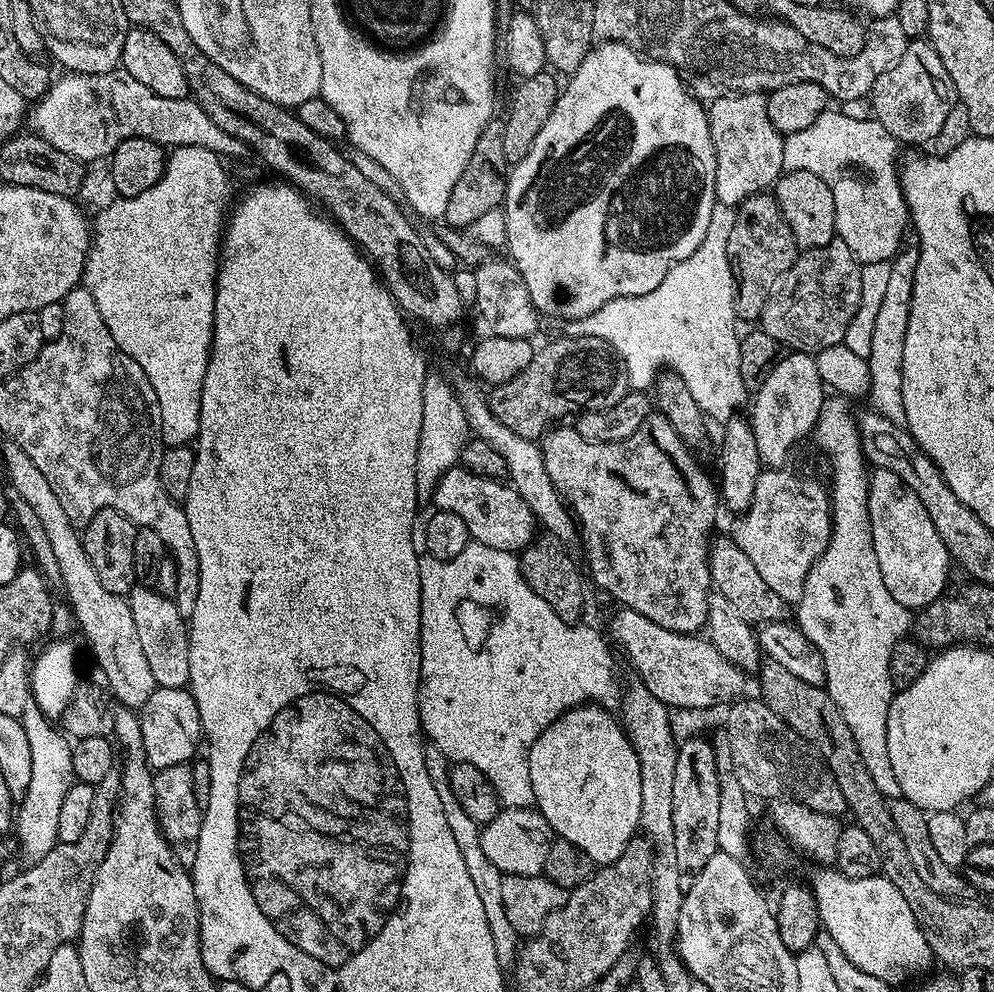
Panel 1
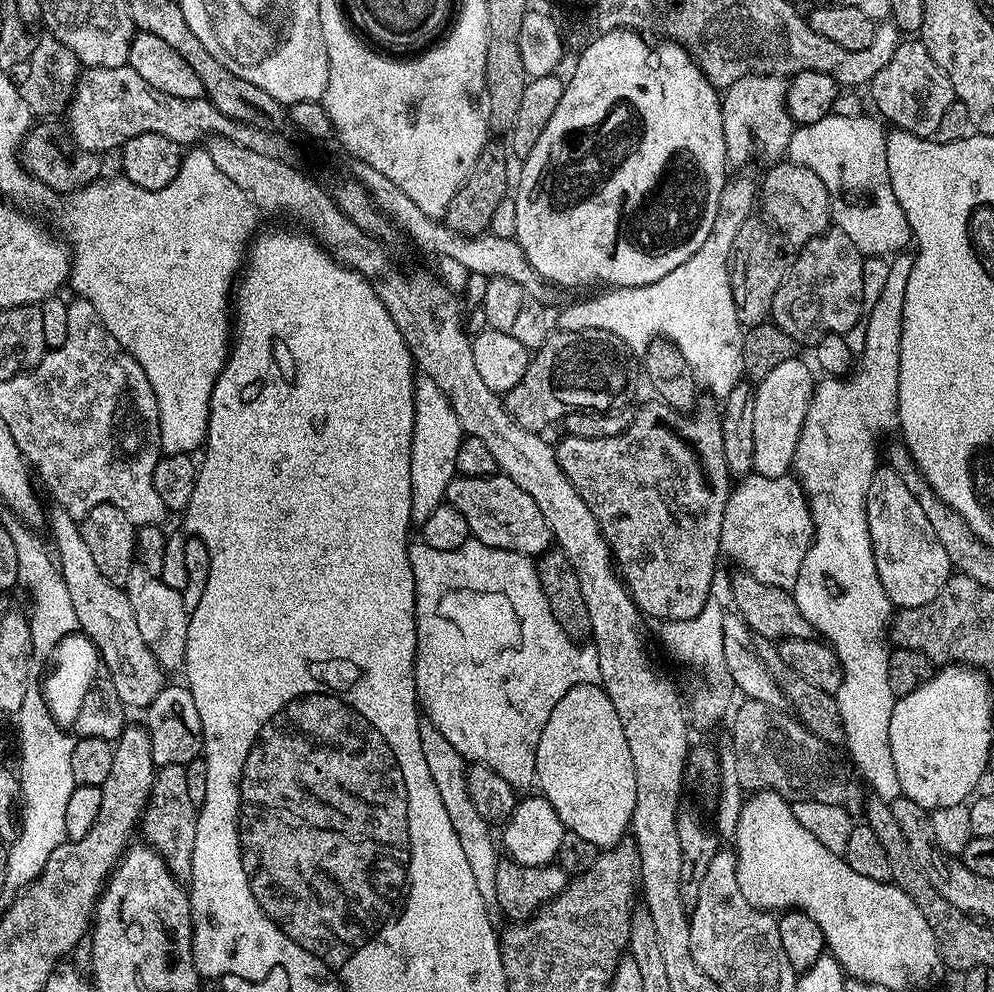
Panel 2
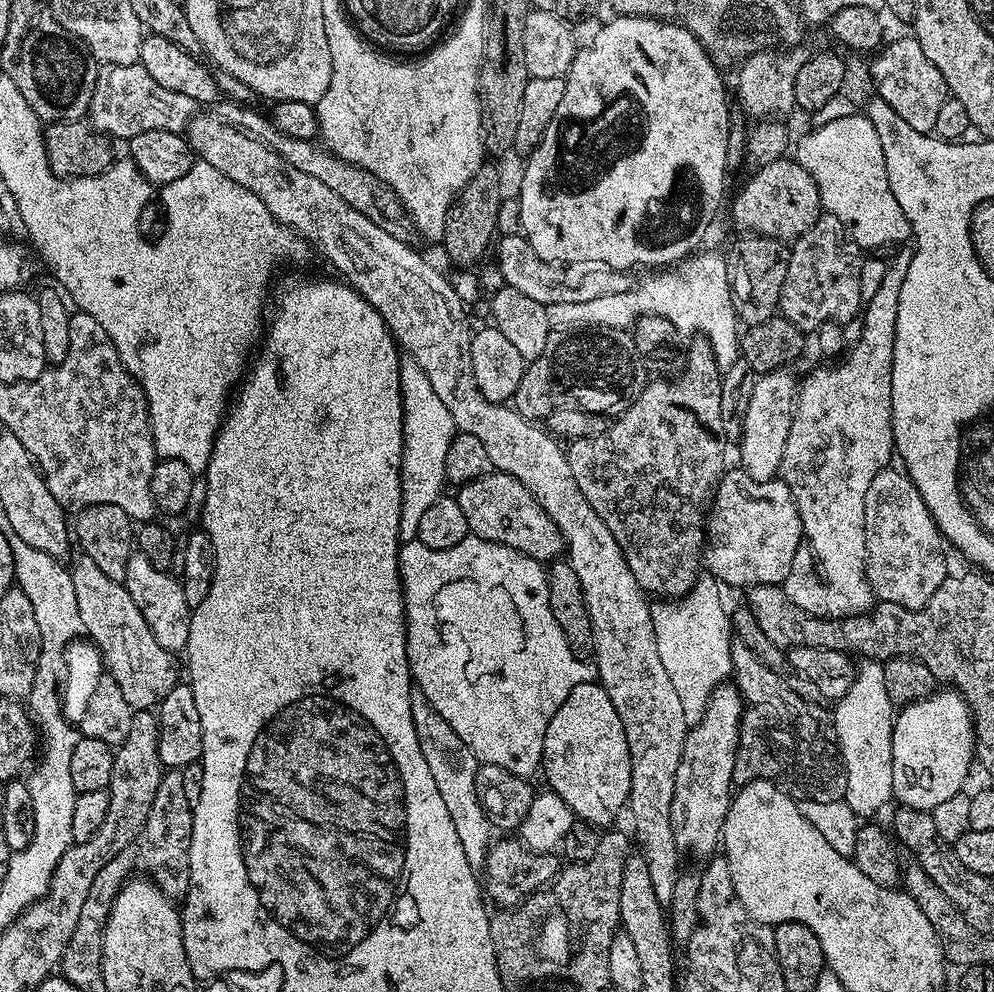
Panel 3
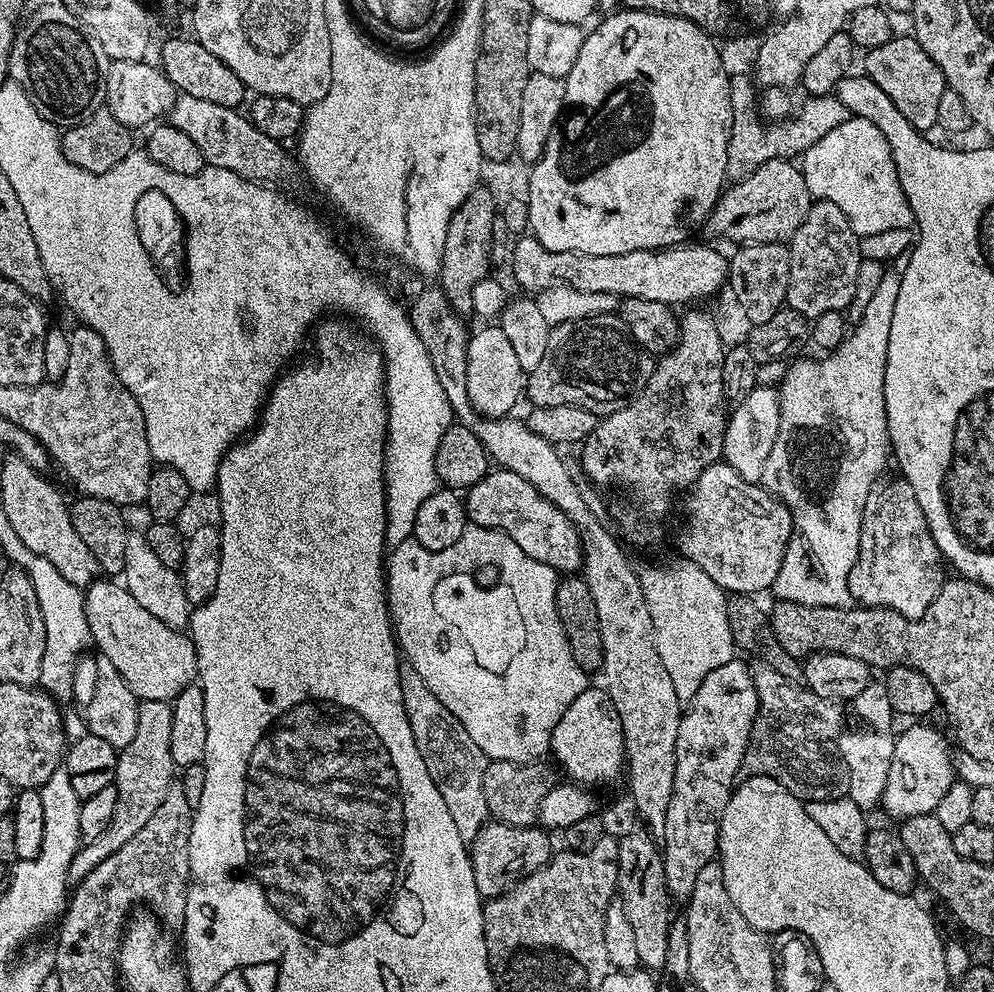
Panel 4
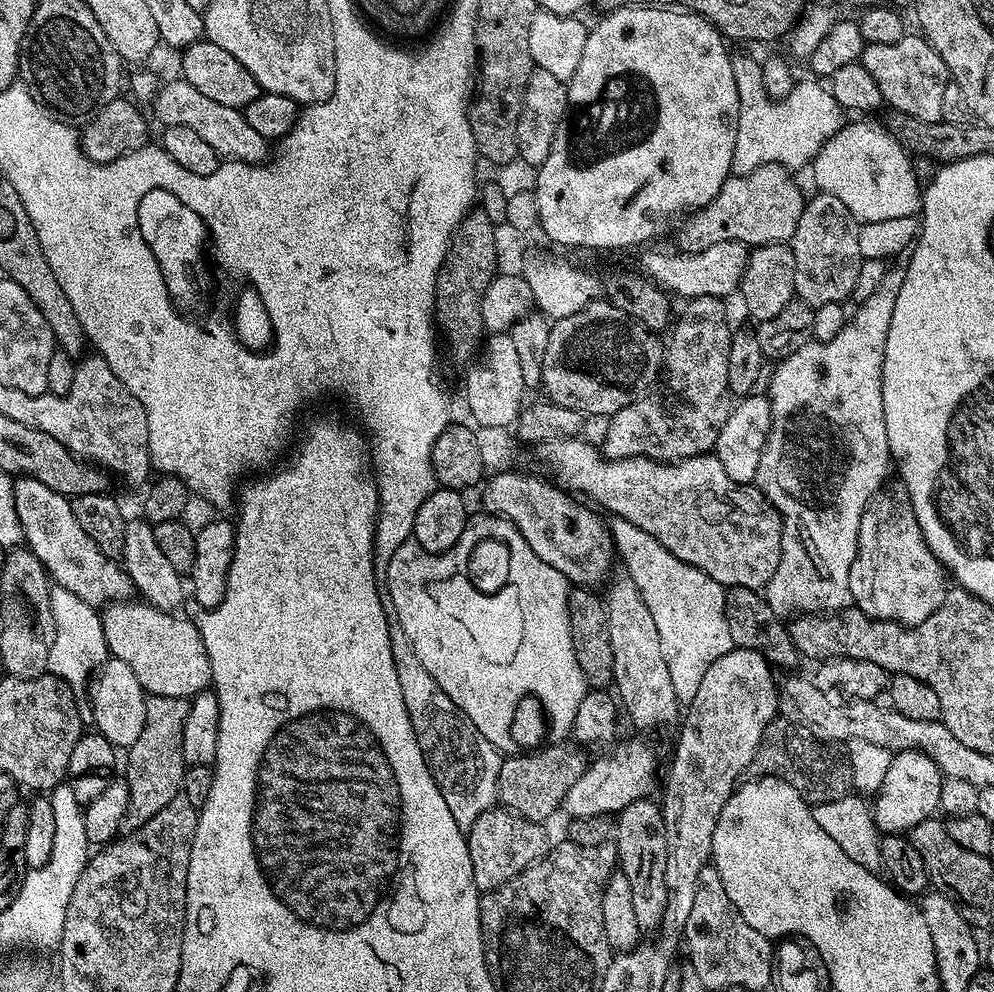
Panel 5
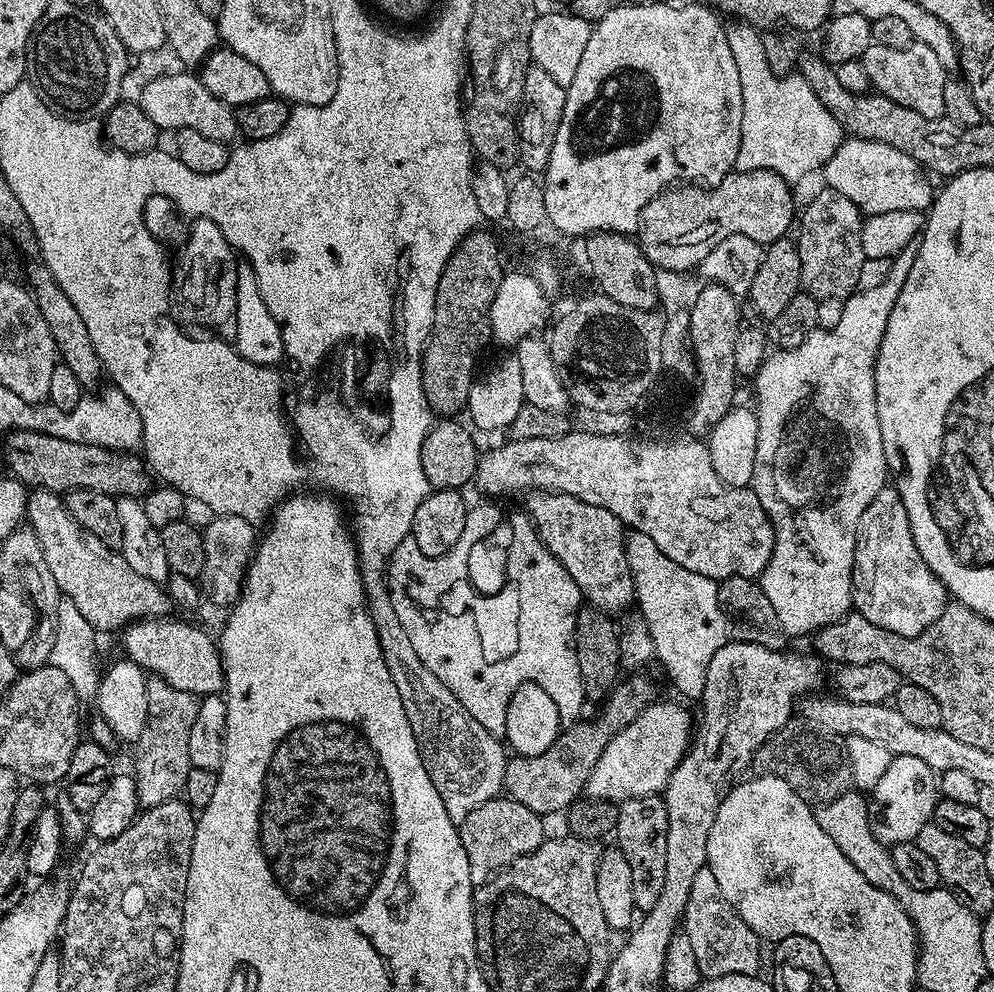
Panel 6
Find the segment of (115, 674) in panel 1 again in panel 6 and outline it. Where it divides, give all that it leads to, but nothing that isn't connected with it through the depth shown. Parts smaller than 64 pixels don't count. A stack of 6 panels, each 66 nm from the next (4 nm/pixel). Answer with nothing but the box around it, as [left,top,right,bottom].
[122,618,224,698]

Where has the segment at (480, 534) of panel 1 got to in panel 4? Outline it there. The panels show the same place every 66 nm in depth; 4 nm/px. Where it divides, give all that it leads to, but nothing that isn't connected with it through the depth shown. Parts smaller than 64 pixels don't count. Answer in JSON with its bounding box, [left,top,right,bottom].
[466,467,582,574]

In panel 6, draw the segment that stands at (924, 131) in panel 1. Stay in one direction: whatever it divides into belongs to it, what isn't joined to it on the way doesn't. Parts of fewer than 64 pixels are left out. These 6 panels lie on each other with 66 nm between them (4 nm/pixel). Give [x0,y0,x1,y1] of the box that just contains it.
[862,42,950,118]

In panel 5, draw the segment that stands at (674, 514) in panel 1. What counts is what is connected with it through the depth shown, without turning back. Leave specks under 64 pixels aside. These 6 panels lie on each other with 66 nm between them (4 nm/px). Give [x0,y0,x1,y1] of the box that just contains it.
[602,296,734,462]

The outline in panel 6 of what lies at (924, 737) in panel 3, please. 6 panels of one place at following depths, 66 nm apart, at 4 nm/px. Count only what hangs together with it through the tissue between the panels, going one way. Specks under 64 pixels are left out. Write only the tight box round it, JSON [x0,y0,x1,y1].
[868,756,938,846]

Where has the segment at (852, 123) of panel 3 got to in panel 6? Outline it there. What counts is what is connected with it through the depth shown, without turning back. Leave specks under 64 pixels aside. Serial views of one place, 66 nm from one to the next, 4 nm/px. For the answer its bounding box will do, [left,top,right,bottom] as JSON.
[822,139,934,217]

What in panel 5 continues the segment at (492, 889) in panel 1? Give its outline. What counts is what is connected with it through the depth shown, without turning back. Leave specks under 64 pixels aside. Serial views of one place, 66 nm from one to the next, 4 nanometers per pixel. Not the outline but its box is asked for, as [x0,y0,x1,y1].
[388,627,502,830]

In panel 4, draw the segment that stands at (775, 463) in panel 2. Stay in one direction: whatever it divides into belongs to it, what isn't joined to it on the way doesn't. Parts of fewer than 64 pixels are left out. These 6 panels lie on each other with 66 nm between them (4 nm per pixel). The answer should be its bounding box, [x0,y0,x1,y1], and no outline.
[723,386,780,484]

